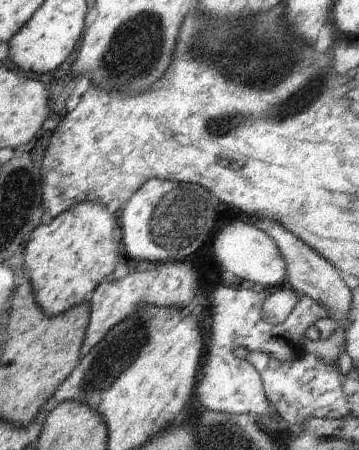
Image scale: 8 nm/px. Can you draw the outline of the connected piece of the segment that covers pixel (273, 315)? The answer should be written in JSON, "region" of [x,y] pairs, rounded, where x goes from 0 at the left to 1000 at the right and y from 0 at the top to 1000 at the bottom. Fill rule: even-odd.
{"region":[[[799,633],[749,644],[749,656],[727,680],[733,709],[749,722],[783,722],[805,704],[808,691],[830,671],[830,660],[833,653]]]}

